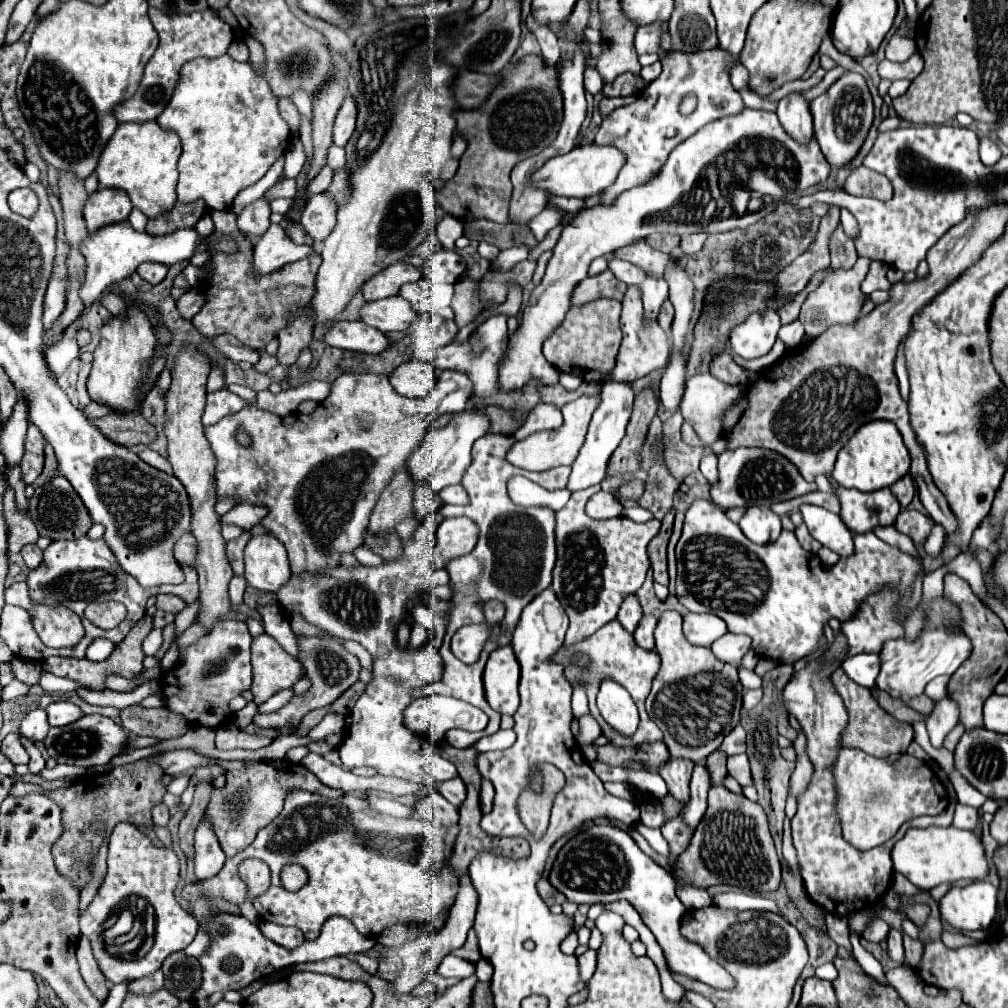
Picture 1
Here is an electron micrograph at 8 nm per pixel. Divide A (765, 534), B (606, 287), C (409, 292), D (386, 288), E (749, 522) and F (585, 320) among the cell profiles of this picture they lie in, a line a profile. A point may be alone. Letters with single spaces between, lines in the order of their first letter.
A E
B
C
D
F

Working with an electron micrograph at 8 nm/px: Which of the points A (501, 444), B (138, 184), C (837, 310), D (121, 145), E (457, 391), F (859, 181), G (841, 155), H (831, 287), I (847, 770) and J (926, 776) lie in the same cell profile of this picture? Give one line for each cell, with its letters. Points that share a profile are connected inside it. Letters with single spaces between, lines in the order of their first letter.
A
B D
C H
E
F
G
I J

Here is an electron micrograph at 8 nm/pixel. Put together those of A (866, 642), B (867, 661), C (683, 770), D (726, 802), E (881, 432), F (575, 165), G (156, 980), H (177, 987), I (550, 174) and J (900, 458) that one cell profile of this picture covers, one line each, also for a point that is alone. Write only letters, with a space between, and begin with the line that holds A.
A
B
C
D
E J
F I
G
H

